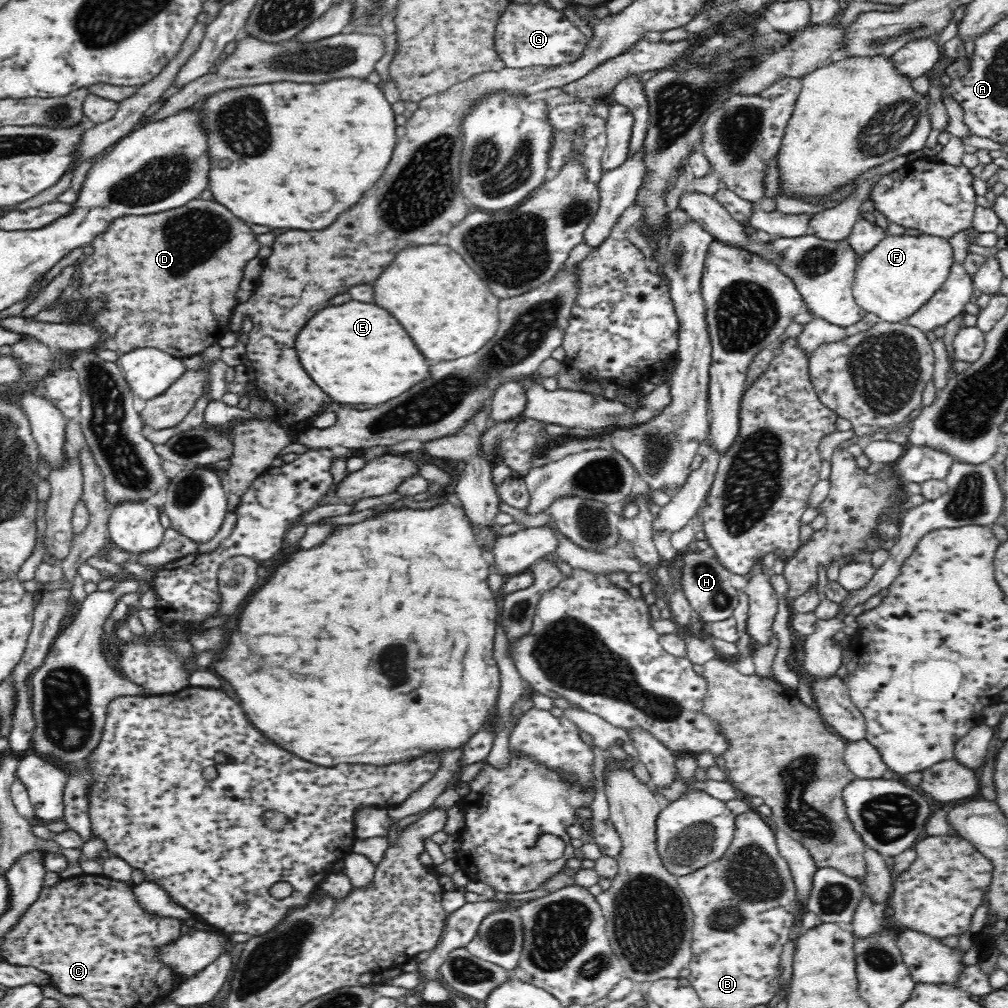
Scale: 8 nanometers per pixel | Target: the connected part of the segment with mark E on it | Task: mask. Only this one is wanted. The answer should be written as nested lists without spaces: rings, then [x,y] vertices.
[[[348,302],[320,310],[300,330],[296,348],[304,370],[334,402],[384,404],[414,384],[426,380],[428,360],[418,352],[412,338],[394,316],[376,304]]]

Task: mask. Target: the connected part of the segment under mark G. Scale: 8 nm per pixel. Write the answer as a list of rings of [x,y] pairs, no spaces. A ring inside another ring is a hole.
[[[510,1],[502,11],[494,32],[495,50],[504,67],[529,69],[532,67],[555,67],[576,62],[588,46],[586,35],[568,17],[544,1],[540,4]]]

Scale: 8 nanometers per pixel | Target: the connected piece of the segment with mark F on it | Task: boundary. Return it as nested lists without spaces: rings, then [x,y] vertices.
[[[924,233],[921,236],[911,235],[885,235],[885,237],[872,249],[861,257],[857,264],[853,282],[853,297],[867,313],[872,312],[880,320],[891,323],[904,323],[921,306],[924,306],[946,282],[950,274],[952,262],[957,258],[949,243],[949,239],[935,237]]]

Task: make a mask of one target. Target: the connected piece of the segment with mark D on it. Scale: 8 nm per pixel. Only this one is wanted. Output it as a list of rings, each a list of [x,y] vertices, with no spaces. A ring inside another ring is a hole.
[[[195,198],[194,200],[187,202],[184,206],[180,206],[176,209],[172,210],[165,210],[156,214],[147,214],[142,216],[123,216],[122,218],[117,218],[116,220],[113,220],[113,223],[106,229],[105,233],[100,233],[93,241],[91,246],[94,247],[94,252],[91,256],[85,257],[81,259],[77,263],[77,273],[76,276],[80,277],[80,282],[78,284],[78,289],[76,291],[76,297],[80,298],[82,300],[84,311],[86,311],[86,315],[88,315],[88,320],[91,320],[92,326],[97,328],[103,328],[104,332],[99,332],[102,334],[102,338],[111,338],[114,340],[116,344],[116,350],[128,353],[132,352],[132,350],[136,350],[136,348],[146,348],[146,346],[151,346],[152,348],[158,348],[160,350],[163,350],[164,352],[167,352],[168,354],[171,354],[172,356],[175,356],[176,358],[181,359],[184,356],[194,356],[194,354],[201,353],[203,350],[206,350],[208,347],[217,346],[218,341],[226,332],[230,331],[230,321],[234,312],[234,309],[236,308],[236,305],[238,305],[238,301],[236,301],[236,290],[238,290],[238,284],[240,284],[240,280],[242,280],[242,272],[244,272],[244,266],[248,264],[249,260],[252,260],[252,258],[256,258],[258,254],[259,248],[262,246],[262,244],[258,243],[256,241],[256,235],[252,234],[252,229],[248,228],[248,224],[246,222],[242,222],[240,218],[236,218],[230,210],[226,210],[222,204],[218,204],[218,202],[214,202],[213,200],[202,200]],[[94,301],[102,301],[102,308],[98,308],[96,312],[93,312],[91,310],[91,304]]]

